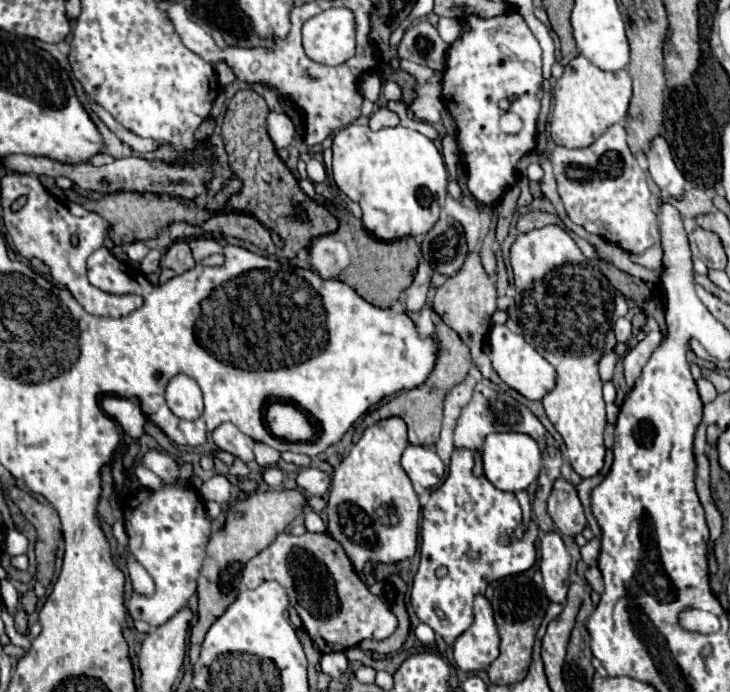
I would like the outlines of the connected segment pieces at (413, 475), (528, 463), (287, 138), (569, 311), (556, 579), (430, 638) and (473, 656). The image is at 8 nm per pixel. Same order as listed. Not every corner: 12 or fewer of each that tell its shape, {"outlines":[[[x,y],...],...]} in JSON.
{"outlines":[[[408,446],[402,468],[414,484],[434,488],[444,476],[436,452]],[[488,434],[486,478],[506,492],[526,490],[542,466],[528,434]],[[270,112],[268,134],[276,148],[288,148],[294,124],[286,114]],[[558,226],[510,250],[572,468],[604,462],[598,360],[628,302]],[[558,532],[540,536],[546,596],[564,602],[570,554]],[[418,624],[414,634],[424,646],[434,644],[434,630]],[[474,598],[474,622],[454,642],[464,672],[488,668],[499,645],[492,606]]]}

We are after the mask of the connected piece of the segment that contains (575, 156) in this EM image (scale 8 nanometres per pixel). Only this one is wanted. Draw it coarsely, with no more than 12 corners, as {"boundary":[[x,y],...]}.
{"boundary":[[622,124],[550,162],[572,222],[632,254],[660,242]]}

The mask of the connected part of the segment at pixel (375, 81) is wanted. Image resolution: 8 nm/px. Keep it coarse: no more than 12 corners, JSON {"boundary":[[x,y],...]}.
{"boundary":[[368,72],[362,78],[362,96],[376,102],[380,96],[380,76]]}

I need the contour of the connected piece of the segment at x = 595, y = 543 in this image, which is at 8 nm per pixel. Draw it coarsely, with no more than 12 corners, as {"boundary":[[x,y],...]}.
{"boundary":[[592,538],[580,548],[582,560],[596,566],[600,554],[600,540]]}

